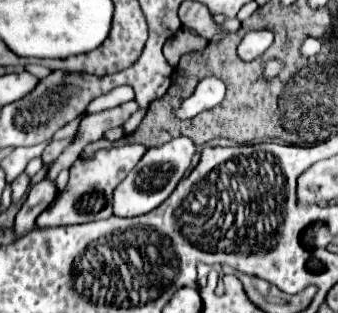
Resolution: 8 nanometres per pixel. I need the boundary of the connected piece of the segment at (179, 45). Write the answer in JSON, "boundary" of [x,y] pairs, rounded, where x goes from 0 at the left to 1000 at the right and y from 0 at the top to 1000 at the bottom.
{"boundary":[[[536,89],[518,115],[500,121],[500,134],[482,147],[482,173],[494,185],[494,198],[506,211],[524,211],[530,185],[553,166],[571,166],[571,160],[589,160],[589,153],[607,153],[612,147],[612,128],[601,128],[589,109],[565,102],[559,89]]]}

